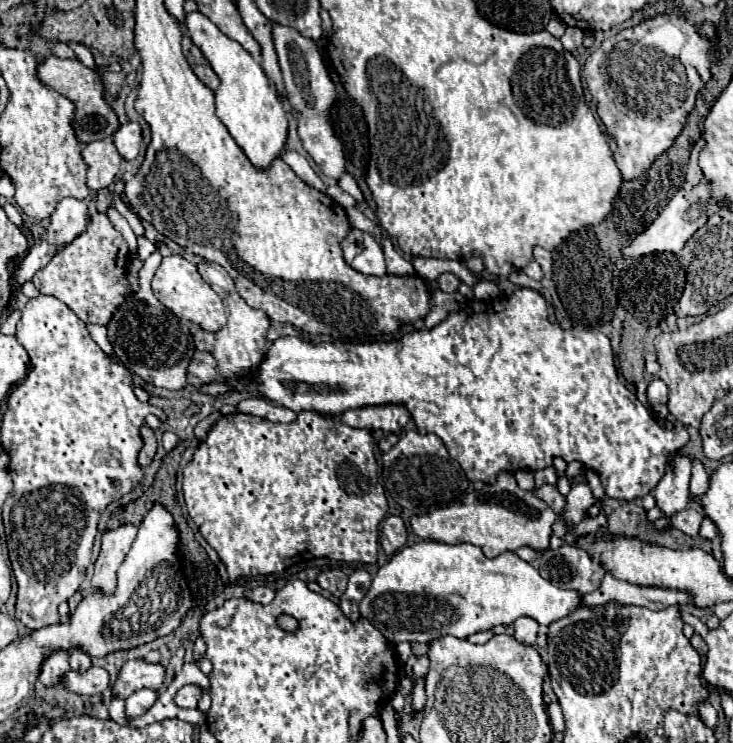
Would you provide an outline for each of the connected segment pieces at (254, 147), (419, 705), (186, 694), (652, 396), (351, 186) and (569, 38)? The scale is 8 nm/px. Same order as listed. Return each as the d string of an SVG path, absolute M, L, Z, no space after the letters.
M187 13L185 29L221 79L221 85L215 91L217 117L223 121L247 159L261 171L269 169L273 161L281 159L279 153L287 145L287 117L277 97L277 89L269 83L261 65L237 41L223 35L217 25L211 23L203 13Z
M423 679L415 681L415 689L411 693L411 705L413 705L413 711L415 713L421 713L425 709L425 687L423 687Z
M183 685L177 695L175 695L175 703L183 709L197 709L197 701L201 699L201 687L199 685Z
M653 381L647 389L647 401L649 405L659 405L667 401L667 387L663 381Z
M345 173L343 175L343 180L338 181L338 185L343 188L343 190L349 193L358 202L364 201L364 196L356 182L356 180L349 174Z
M567 27L567 31L561 37L563 49L567 51L575 51L577 47L581 47L581 41L583 41L583 31L577 27Z

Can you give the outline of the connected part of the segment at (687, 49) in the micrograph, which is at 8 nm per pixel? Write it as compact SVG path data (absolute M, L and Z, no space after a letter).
M671 11L643 19L635 27L619 31L617 35L601 43L599 53L587 57L583 69L585 83L597 107L597 115L605 125L607 135L611 135L617 143L617 151L613 157L623 179L641 177L651 167L651 163L673 145L675 137L681 133L685 125L687 113L695 105L697 93L705 85L705 75L701 71L709 69L711 65L709 51L711 41L705 39L691 21L679 17L677 11Z

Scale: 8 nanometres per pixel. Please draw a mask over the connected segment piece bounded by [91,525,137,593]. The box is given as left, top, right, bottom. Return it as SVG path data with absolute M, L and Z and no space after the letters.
M121 525L115 531L103 533L103 545L91 581L93 589L99 589L101 593L115 593L117 567L123 563L125 555L129 553L135 537L137 537L135 525Z

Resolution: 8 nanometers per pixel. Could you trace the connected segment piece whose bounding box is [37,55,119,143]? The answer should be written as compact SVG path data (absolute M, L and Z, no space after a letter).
M51 55L37 67L37 75L45 85L53 87L57 93L65 95L67 99L71 99L75 103L77 113L75 113L73 125L75 125L75 133L77 133L79 141L83 141L83 143L99 141L99 139L111 137L119 129L119 119L117 119L113 107L105 99L105 85L101 81L101 75L97 71L85 67L79 59L59 59L59 57Z

